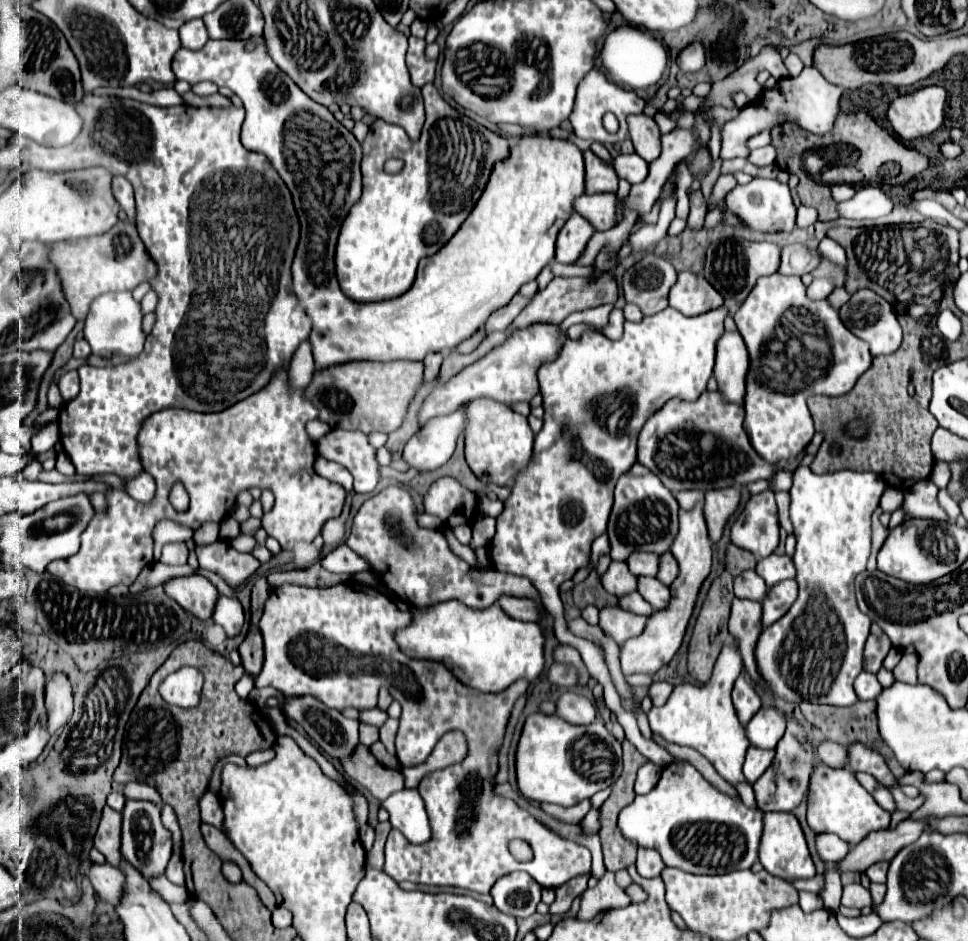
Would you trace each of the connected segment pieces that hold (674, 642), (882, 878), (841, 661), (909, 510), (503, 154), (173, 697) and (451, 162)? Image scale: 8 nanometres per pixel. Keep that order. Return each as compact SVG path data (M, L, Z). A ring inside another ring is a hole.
M702 504L694 506L692 510L680 510L680 532L678 532L670 552L674 554L674 558L680 564L680 574L674 580L674 584L670 586L670 592L672 592L670 608L654 612L648 618L644 632L640 636L624 642L624 646L620 648L620 664L622 664L624 676L630 676L630 674L650 674L652 676L652 674L656 674L662 666L666 666L674 658L674 654L678 652L678 648L682 644L686 626L692 618L692 612L694 612L694 606L698 600L700 586L712 570L712 544L708 538L708 528L706 528Z
M878 862L866 870L866 876L870 878L870 882L886 884L886 872L888 872L888 862Z
M798 466L794 472L794 484L790 488L790 520L794 524L794 536L796 536L796 552L792 556L794 566L796 566L796 582L800 588L798 600L792 604L792 608L786 612L786 616L782 616L776 624L768 626L762 630L758 646L756 646L756 662L758 662L758 670L764 676L764 680L768 682L768 686L772 686L774 694L786 702L812 702L812 704L834 704L834 706L854 706L858 702L858 696L854 692L854 680L856 676L862 672L862 658L864 658L864 642L870 634L870 618L866 614L860 612L858 604L856 604L856 594L854 594L854 578L866 570L866 562L870 556L870 546L872 546L872 514L880 502L880 496L884 492L884 480L874 474L874 472L852 472L852 470L840 470L834 474L824 474L818 476L814 474L808 466Z
M920 480L904 494L904 514L911 518L925 518L942 522L948 516L940 506L938 506L937 495L939 488L934 486L930 480Z
M480 132L480 136L484 136L486 146L488 146L486 158L484 158L484 170L488 170L488 174L492 174L496 162L504 162L508 158L512 144L508 138L502 138L494 132Z
M184 666L172 672L160 684L160 696L164 698L164 702L184 708L184 710L198 708L202 686L204 686L204 674L198 668Z
M432 82L422 86L421 93L426 103L426 120L422 136L416 142L412 142L406 132L396 128L394 124L376 120L370 126L370 132L362 144L362 198L358 200L358 204L352 206L350 214L346 216L336 246L336 276L340 288L348 298L356 302L380 302L404 294L414 282L418 262L436 254L440 246L456 234L456 230L468 218L482 194L482 170L476 166L470 168L470 162L466 162L466 144L460 138L460 126L456 126L460 122L454 122L460 120L460 114L438 94L438 88ZM390 158L404 160L404 168L398 174L384 172L384 162Z

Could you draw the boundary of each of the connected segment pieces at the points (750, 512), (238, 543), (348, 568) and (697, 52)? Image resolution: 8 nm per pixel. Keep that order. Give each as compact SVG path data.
M766 490L748 500L744 512L734 520L730 528L732 544L756 554L758 558L766 558L774 554L780 534L778 534L778 516L774 492Z
M238 536L230 540L230 546L236 548L238 552L252 552L252 548L256 546L256 540L252 536Z
M342 544L336 550L332 550L326 558L320 560L320 564L334 574L356 574L362 570L368 570L368 564L358 554L352 554L352 550Z
M694 44L694 46L688 46L686 50L682 50L678 54L678 66L684 72L700 70L704 66L704 48L700 44Z

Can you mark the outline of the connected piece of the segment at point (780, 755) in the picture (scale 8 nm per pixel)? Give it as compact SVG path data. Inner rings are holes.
M786 718L786 734L776 746L776 756L770 768L754 782L756 804L762 812L792 812L808 794L810 774L814 770L814 748L806 736L804 726L794 718Z

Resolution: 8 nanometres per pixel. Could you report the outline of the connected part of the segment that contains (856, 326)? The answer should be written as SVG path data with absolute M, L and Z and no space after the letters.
M858 290L856 294L852 294L850 302L840 308L840 318L842 318L844 326L854 336L858 336L866 344L870 344L870 354L872 356L892 354L894 350L900 348L902 328L900 328L900 324L896 320L896 314L892 312L892 306L882 296L878 296L876 292L872 292L872 290Z

